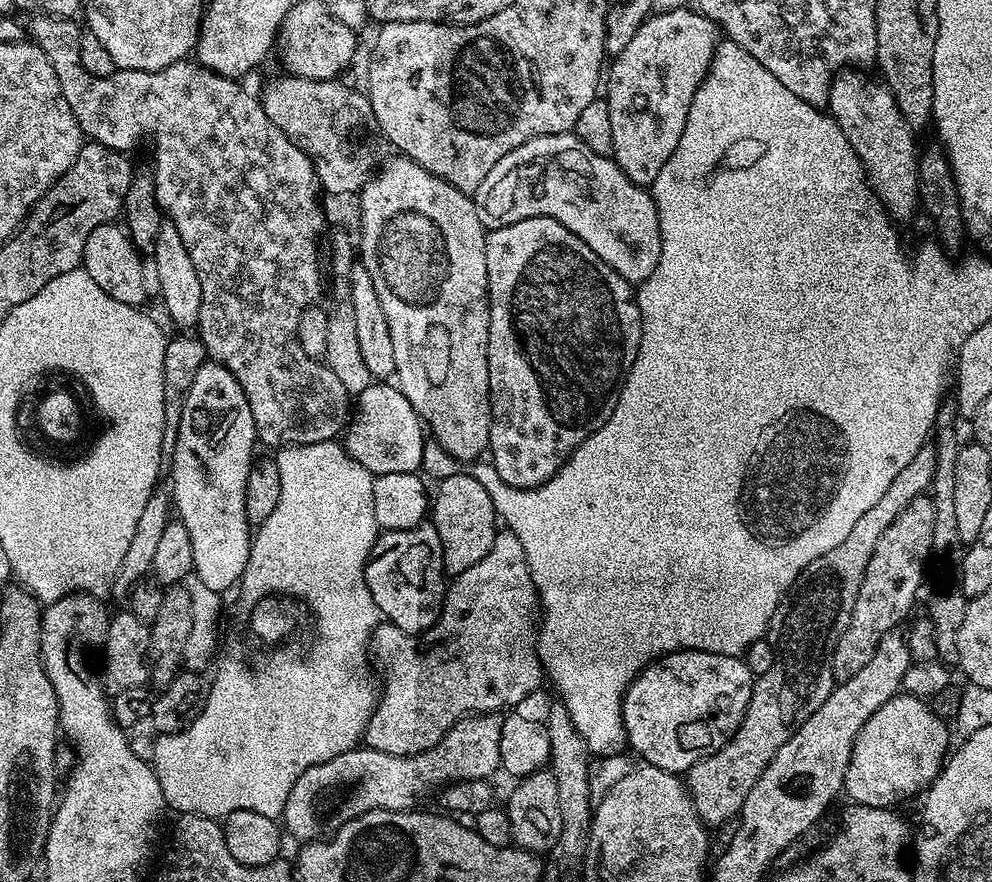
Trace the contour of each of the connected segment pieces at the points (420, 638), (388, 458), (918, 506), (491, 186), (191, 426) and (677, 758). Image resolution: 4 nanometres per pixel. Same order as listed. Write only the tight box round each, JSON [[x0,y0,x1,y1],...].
[[363,530,546,756],[342,382,426,476],[832,494,938,681],[474,134,660,286],[170,362,257,594],[624,648,754,773]]

